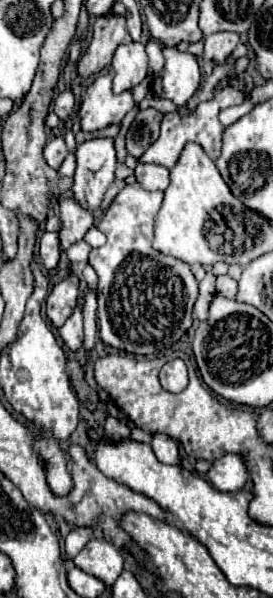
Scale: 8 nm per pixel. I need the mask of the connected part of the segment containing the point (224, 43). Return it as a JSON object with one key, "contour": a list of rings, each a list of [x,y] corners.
{"contour":[[[213,33],[213,35],[205,37],[203,59],[221,63],[231,55],[231,51],[237,47],[237,43],[239,43],[237,33]]]}

